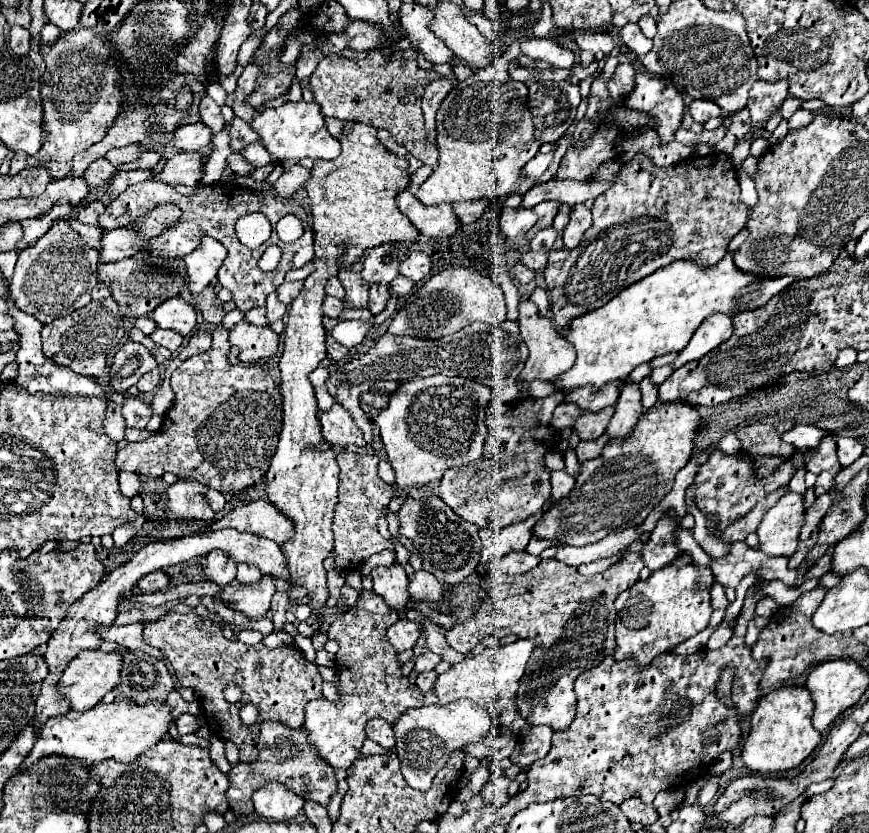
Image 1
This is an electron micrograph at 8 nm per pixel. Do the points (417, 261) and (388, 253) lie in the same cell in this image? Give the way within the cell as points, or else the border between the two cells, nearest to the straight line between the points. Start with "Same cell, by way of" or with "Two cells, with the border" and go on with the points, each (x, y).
Two cells, with the border (401, 275), (399, 271), (400, 264), (403, 264), (403, 261), (405, 261), (405, 259), (409, 256), (409, 253), (414, 249)

